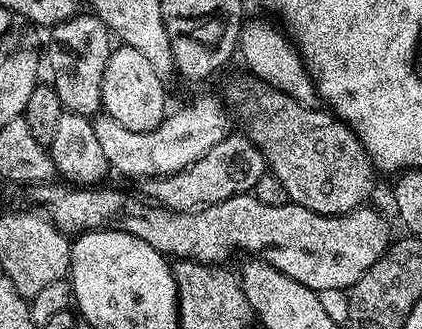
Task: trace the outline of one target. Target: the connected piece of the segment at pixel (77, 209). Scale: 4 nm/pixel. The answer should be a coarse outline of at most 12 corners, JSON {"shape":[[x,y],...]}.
{"shape":[[105,186],[31,189],[69,238],[114,230],[169,258],[231,252],[319,294],[393,243],[372,206],[323,216],[256,194],[175,212]]}

